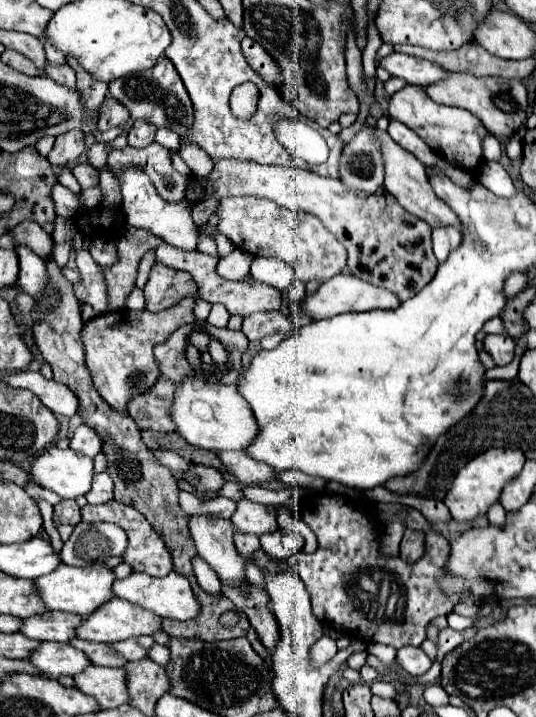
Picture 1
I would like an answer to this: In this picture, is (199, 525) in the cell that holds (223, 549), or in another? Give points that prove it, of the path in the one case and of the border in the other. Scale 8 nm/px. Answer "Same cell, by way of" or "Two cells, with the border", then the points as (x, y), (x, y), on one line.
Same cell, by way of (205, 544)

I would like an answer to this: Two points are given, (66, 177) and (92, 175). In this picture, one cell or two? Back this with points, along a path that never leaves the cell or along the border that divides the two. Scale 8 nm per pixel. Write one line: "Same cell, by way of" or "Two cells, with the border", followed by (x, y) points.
Two cells, with the border (72, 166), (74, 176), (76, 177), (78, 184), (80, 184), (80, 186), (82, 187), (82, 191)

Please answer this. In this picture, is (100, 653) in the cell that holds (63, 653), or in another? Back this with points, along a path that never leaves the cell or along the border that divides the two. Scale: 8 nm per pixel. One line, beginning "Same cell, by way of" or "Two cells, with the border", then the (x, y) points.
Two cells, with the border (70, 643), (74, 648), (77, 648), (78, 650), (81, 650), (84, 654), (87, 654), (88, 658), (91, 659), (91, 661), (93, 662), (93, 665)

